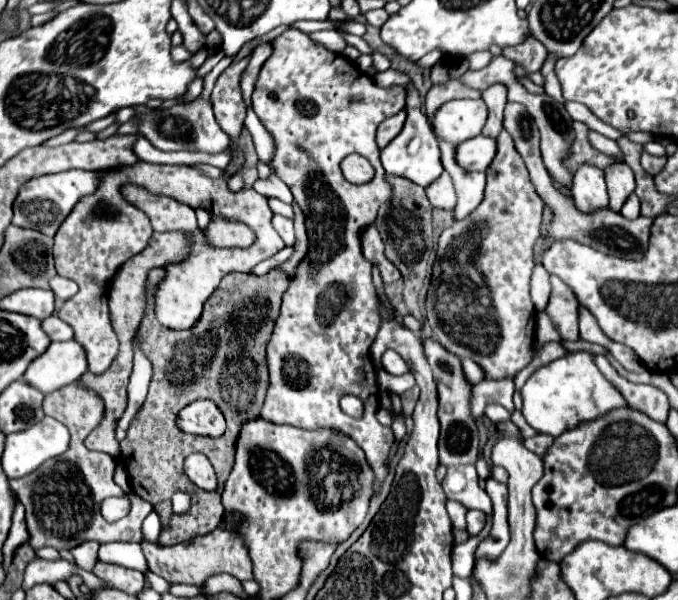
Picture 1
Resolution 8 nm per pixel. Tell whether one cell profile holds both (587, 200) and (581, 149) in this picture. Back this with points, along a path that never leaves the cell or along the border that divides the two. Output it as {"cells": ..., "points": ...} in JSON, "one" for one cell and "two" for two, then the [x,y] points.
{"cells":"two","points":[[573,173],[576,173],[576,170],[580,167],[580,164],[583,164],[584,162],[594,164],[594,166],[598,166],[598,168],[603,169]]}

